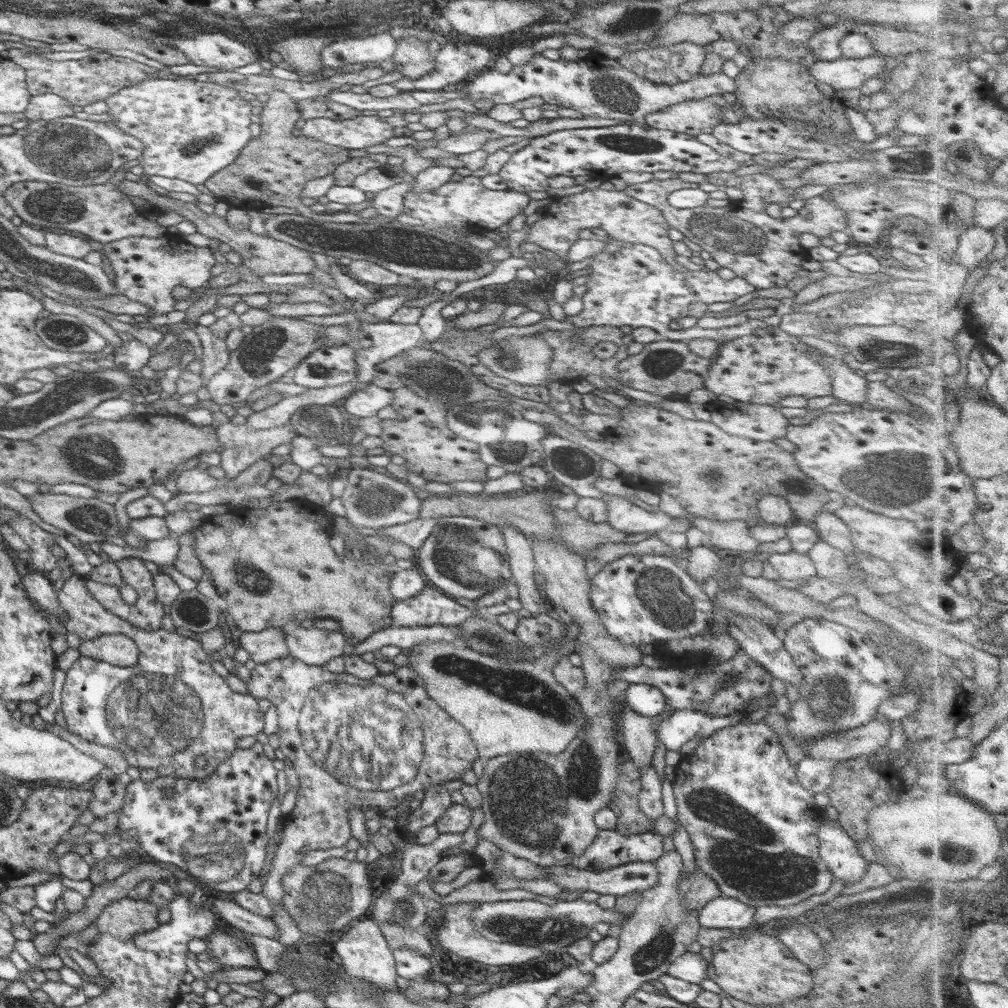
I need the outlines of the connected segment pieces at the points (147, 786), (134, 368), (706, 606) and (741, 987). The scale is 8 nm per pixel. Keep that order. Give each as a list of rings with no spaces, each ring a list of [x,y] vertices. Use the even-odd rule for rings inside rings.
[[[257,741],[246,750],[237,749],[224,761],[221,762],[216,770],[211,772],[209,776],[205,778],[181,778],[181,777],[159,777],[155,778],[151,782],[143,782],[140,779],[130,782],[125,787],[124,803],[122,804],[121,811],[117,816],[117,828],[119,831],[134,831],[134,838],[136,839],[137,848],[140,852],[140,857],[147,861],[155,863],[167,863],[179,868],[183,872],[189,871],[198,884],[204,889],[213,888],[217,892],[227,892],[231,895],[233,892],[241,892],[246,889],[247,885],[253,878],[259,875],[263,860],[265,859],[265,846],[267,845],[267,838],[265,836],[265,823],[267,820],[267,812],[271,803],[277,797],[277,784],[276,784],[276,771],[272,766],[272,760],[268,760],[262,752],[262,744]],[[163,789],[172,789],[174,791],[173,796],[163,796],[161,791]]]
[[[138,340],[122,341],[121,345],[111,353],[113,368],[120,372],[137,375],[151,357],[151,350]]]
[[[625,554],[603,567],[597,567],[590,579],[589,603],[591,609],[597,613],[601,625],[609,636],[626,645],[652,643],[657,645],[667,641],[674,644],[679,638],[686,638],[700,634],[711,620],[711,599],[701,590],[700,584],[695,582],[684,570],[677,567],[675,558],[665,555]]]
[[[754,930],[739,937],[719,939],[710,948],[711,966],[715,972],[713,982],[732,1000],[756,1007],[779,1007],[799,996],[806,996],[813,988],[810,970],[797,961],[776,935],[764,935]]]

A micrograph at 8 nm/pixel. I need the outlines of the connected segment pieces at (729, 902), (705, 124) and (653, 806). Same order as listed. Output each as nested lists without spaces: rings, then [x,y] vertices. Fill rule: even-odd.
[[[719,896],[698,911],[698,924],[705,928],[746,928],[754,924],[754,912],[755,907],[735,898]]]
[[[713,95],[701,100],[685,100],[659,112],[645,114],[645,124],[651,128],[665,128],[671,132],[683,132],[689,136],[712,133],[711,128],[722,122],[721,109],[727,106],[722,95]]]
[[[652,765],[643,771],[639,771],[640,792],[638,795],[638,807],[647,820],[653,823],[655,819],[663,815],[663,806],[661,798],[661,783],[657,774],[654,772]]]

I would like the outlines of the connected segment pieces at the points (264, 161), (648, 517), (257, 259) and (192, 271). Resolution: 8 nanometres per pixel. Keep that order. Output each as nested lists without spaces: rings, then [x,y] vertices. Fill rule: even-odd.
[[[285,91],[267,93],[267,101],[258,114],[261,133],[247,142],[231,164],[214,172],[204,182],[205,188],[214,197],[222,198],[231,207],[236,206],[244,211],[269,206],[289,208],[300,201],[305,182],[333,174],[338,164],[351,159],[346,148],[331,146],[303,135],[291,135],[292,127],[300,122],[301,113]]]
[[[602,493],[599,499],[605,503],[606,524],[624,535],[665,531],[672,524],[669,515],[645,511],[619,496]]]
[[[127,179],[121,180],[117,189],[128,197],[140,197],[147,200],[152,206],[162,210],[163,212],[175,212],[179,214],[183,220],[193,222],[197,234],[209,239],[215,239],[220,244],[229,246],[231,251],[237,252],[241,258],[242,269],[249,269],[251,274],[262,278],[265,274],[307,274],[309,275],[315,268],[314,260],[310,253],[305,250],[300,250],[290,246],[289,244],[275,241],[261,235],[255,235],[248,230],[233,231],[223,217],[215,216],[214,214],[204,214],[193,203],[182,202],[167,195],[160,195],[150,189],[146,185],[147,180],[130,181]]]
[[[173,235],[164,239],[143,236],[121,238],[105,243],[98,252],[107,258],[113,269],[116,293],[145,306],[150,311],[148,317],[166,315],[171,311],[170,295],[175,286],[201,290],[211,280],[209,270],[216,263],[208,248],[196,248]]]

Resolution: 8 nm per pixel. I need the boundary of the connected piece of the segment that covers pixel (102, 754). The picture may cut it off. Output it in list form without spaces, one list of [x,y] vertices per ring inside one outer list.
[[[55,723],[53,725],[45,724],[45,730],[71,744],[80,754],[101,762],[107,770],[111,771],[111,775],[117,776],[125,773],[126,768],[128,768],[120,751],[86,742],[83,738],[70,734],[67,730],[56,726]]]

